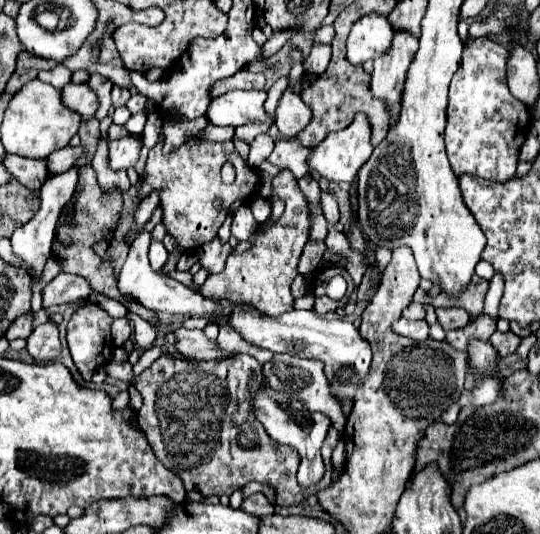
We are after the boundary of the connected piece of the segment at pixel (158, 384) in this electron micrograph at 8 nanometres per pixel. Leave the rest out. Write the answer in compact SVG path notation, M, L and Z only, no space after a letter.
M170 354L160 356L156 362L152 362L150 368L146 368L142 374L134 376L132 366L128 362L116 364L110 362L106 366L108 376L118 380L130 380L134 388L142 394L144 406L136 414L138 426L146 432L148 442L158 456L158 460L176 472L184 484L186 490L200 488L204 496L230 496L232 492L240 490L248 482L260 482L276 492L276 506L288 508L304 502L314 492L308 492L298 486L296 482L296 470L300 466L300 454L290 448L274 442L262 422L250 414L250 386L264 386L264 372L262 366L248 354L234 354L222 360L188 360L188 358L172 358Z

